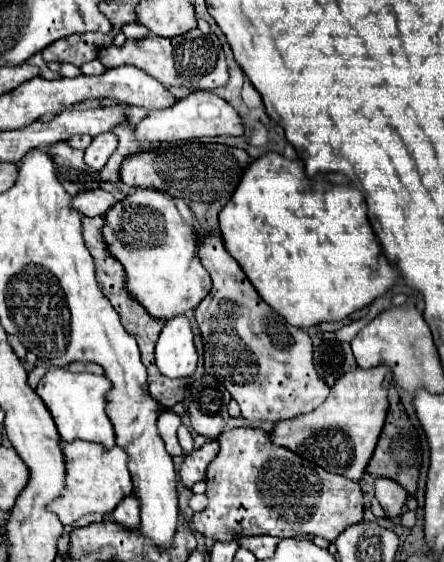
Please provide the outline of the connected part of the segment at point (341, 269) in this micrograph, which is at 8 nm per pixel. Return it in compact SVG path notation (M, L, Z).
M266 153L262 157L258 157L256 161L252 161L248 165L248 169L244 171L244 177L240 181L240 185L236 187L236 193L232 193L230 201L224 205L224 209L220 211L220 233L222 233L222 239L224 239L224 247L226 251L238 261L238 265L244 269L246 277L252 281L252 285L256 287L256 291L260 293L260 297L264 297L264 301L268 305L272 305L272 309L276 309L276 313L280 313L288 323L296 325L296 327L312 327L312 325L318 325L322 321L340 321L344 317L348 317L350 313L370 305L376 297L382 297L386 291L394 289L398 285L398 281L402 281L402 275L398 271L394 271L388 263L388 259L384 257L382 249L380 249L380 243L372 231L372 225L368 221L368 215L366 215L366 201L364 201L364 195L360 193L360 189L356 185L352 185L352 181L342 175L342 173L324 173L324 175L318 175L316 179L312 177L306 177L304 173L304 163L302 159L286 159L282 157L280 153Z

